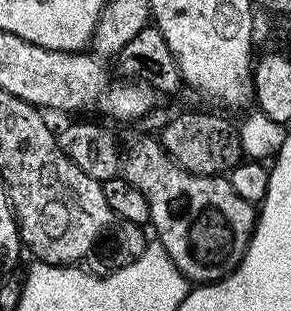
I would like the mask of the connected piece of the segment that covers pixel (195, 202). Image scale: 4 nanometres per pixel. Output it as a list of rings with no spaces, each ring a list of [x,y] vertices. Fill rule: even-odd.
[[[138,136],[126,148],[126,157],[123,155],[120,160],[121,175],[126,177],[128,182],[132,182],[132,186],[136,186],[136,190],[140,190],[140,194],[144,194],[144,198],[148,198],[148,210],[150,211],[150,224],[156,235],[157,243],[162,245],[163,250],[168,254],[168,258],[172,258],[172,262],[177,266],[187,278],[187,281],[193,282],[195,285],[212,284],[216,280],[223,280],[233,268],[242,260],[242,255],[246,252],[246,247],[251,236],[254,235],[254,222],[256,219],[256,208],[253,203],[244,198],[240,198],[240,194],[236,194],[236,190],[232,190],[229,179],[225,175],[220,176],[201,176],[200,174],[192,174],[188,170],[184,170],[175,160],[170,157],[167,152],[162,149],[161,143],[157,139],[154,140],[150,136]]]

